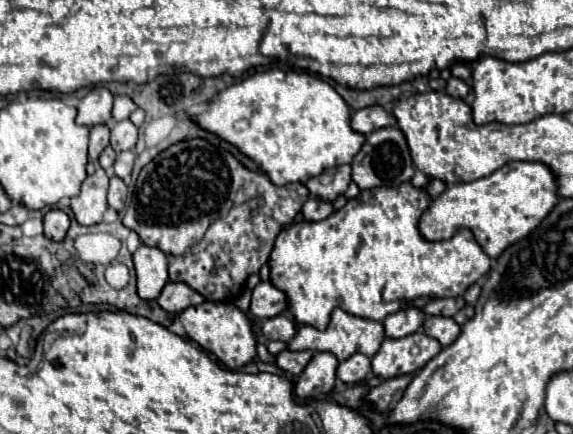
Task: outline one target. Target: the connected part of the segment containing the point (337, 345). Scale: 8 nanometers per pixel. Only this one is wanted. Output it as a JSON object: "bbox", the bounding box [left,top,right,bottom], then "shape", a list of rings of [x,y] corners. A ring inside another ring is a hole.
{"bbox":[287,308,385,362],"shape":[[[335,308],[331,312],[331,320],[329,320],[329,326],[325,330],[317,330],[317,328],[311,328],[311,326],[297,326],[297,334],[287,346],[291,350],[315,350],[315,352],[327,350],[327,352],[333,352],[339,362],[345,362],[355,352],[361,352],[361,354],[373,358],[383,340],[385,340],[385,328],[383,328],[381,322],[359,318],[359,316],[347,314],[341,308]]]}

